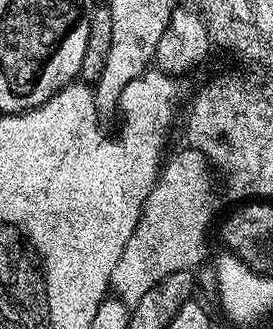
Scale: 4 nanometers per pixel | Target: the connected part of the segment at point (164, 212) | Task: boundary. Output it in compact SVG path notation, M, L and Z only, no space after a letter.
M184 149L178 154L170 153L162 165L157 183L143 204L139 224L135 224L135 232L131 232L131 240L127 240L123 256L119 256L119 264L115 264L115 272L111 272L112 293L127 307L139 304L143 295L165 277L184 270L192 271L200 267L205 258L205 241L213 222L214 175L203 152Z

